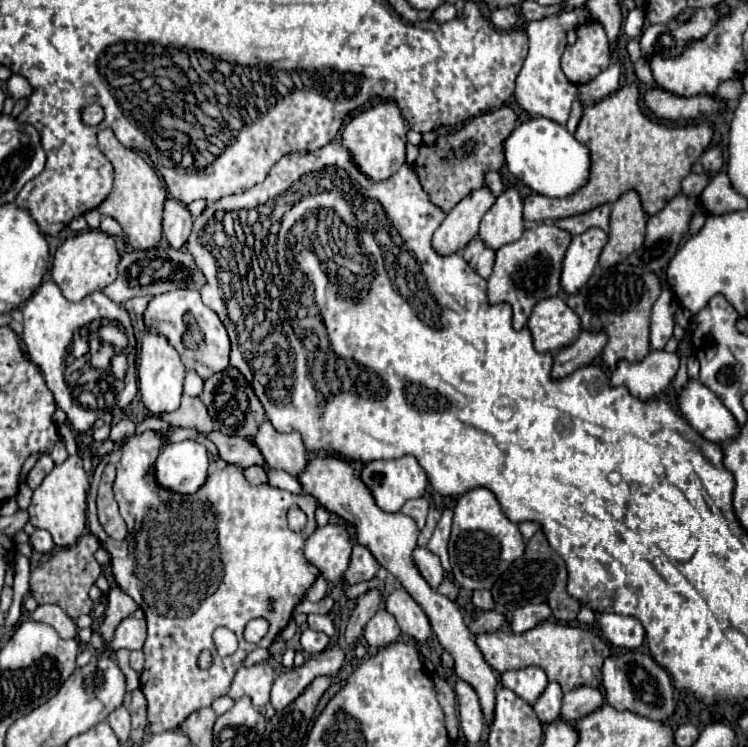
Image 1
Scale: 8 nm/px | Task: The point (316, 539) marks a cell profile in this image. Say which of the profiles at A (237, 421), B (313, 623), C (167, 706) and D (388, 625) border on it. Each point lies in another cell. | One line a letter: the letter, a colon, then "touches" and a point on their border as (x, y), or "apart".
A: apart
B: apart
C: touches (305, 557)
D: apart

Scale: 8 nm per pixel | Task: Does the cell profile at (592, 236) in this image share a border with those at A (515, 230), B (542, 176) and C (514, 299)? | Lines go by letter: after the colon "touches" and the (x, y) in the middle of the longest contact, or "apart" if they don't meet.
A: apart
B: apart
C: touches (561, 265)

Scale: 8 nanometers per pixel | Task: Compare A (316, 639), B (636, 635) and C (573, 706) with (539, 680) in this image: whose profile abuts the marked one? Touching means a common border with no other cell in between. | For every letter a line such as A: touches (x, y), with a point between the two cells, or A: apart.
A: apart
B: apart
C: apart

